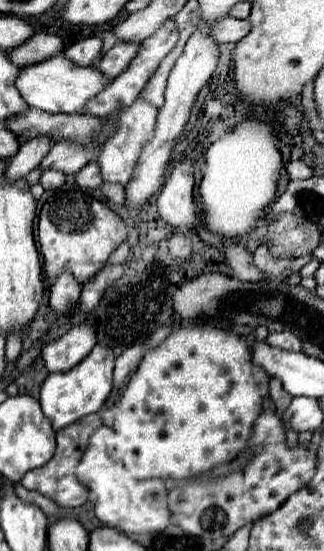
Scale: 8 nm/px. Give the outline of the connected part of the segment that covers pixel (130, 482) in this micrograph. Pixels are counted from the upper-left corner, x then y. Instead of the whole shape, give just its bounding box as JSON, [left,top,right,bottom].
[76,403,170,533]

